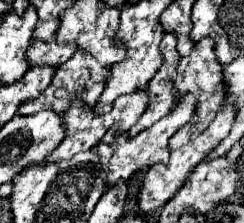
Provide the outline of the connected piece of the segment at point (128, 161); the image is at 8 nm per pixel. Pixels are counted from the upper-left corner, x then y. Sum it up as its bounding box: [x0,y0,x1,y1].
[106,95,196,187]

